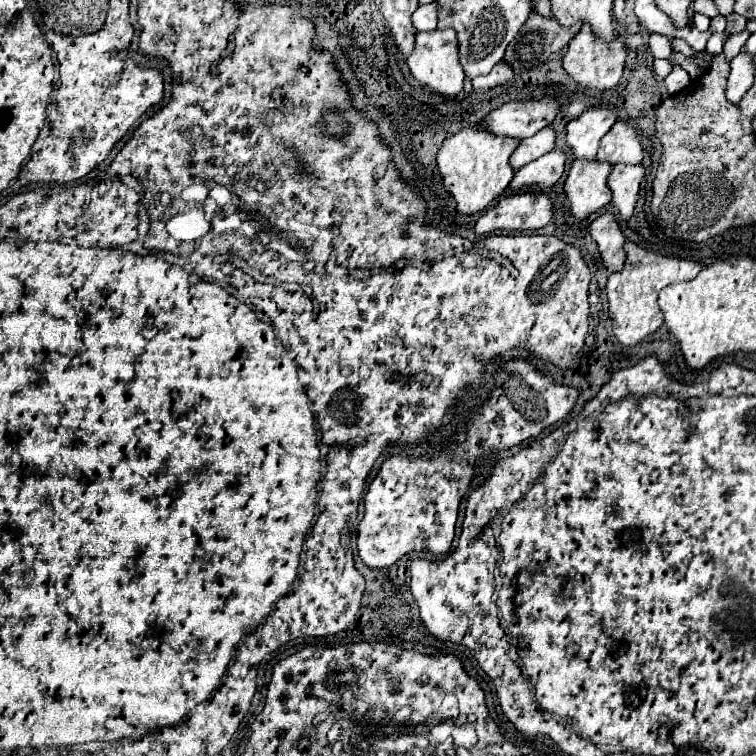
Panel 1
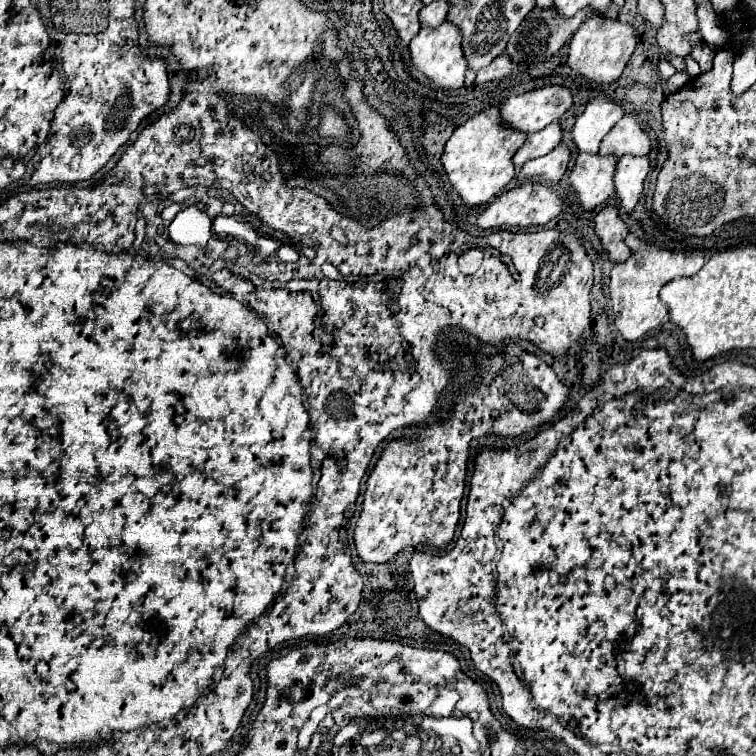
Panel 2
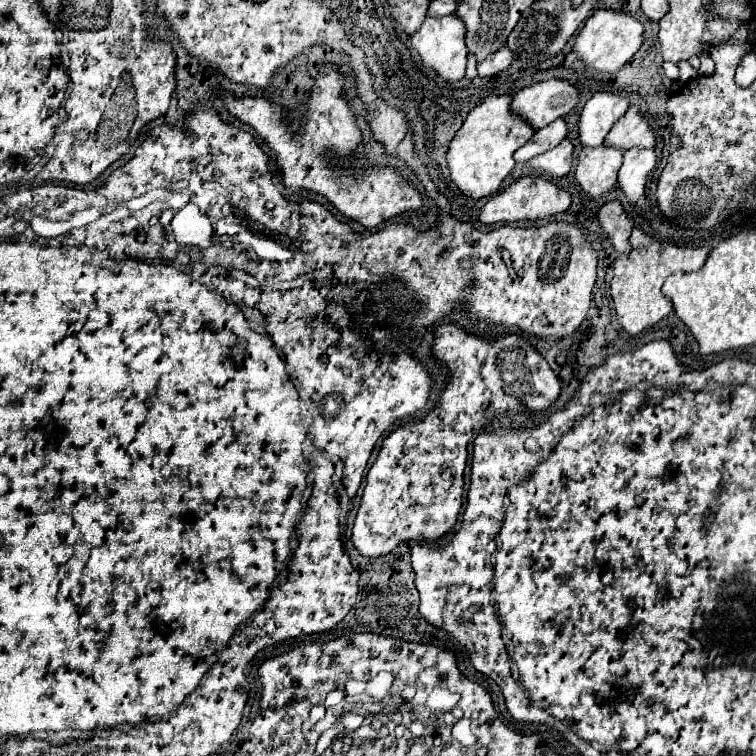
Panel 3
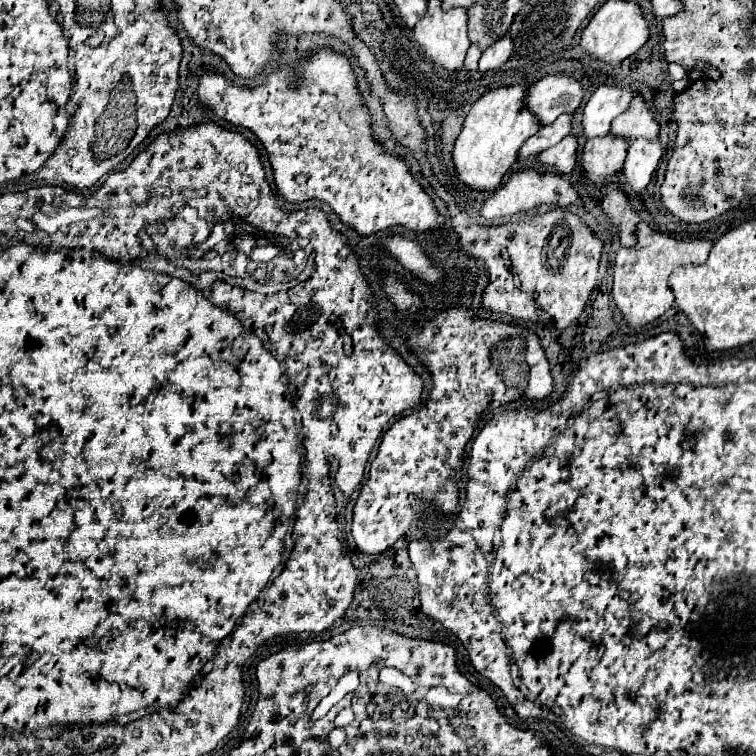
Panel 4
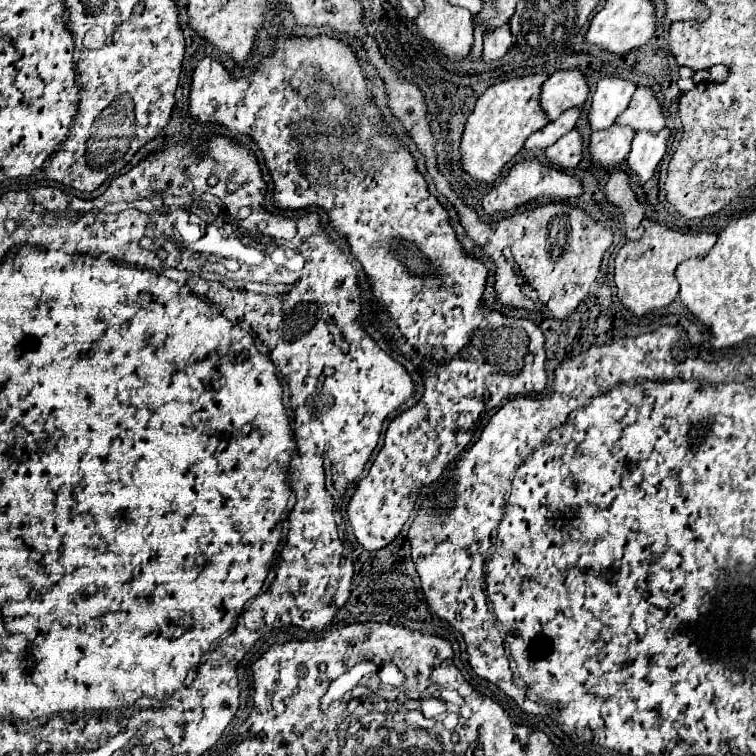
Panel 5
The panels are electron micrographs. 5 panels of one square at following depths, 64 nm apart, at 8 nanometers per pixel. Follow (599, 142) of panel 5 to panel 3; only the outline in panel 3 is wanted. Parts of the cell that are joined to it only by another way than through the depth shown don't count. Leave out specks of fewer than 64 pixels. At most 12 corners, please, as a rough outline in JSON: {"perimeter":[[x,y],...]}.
{"perimeter":[[582,148],[574,178],[592,200],[616,186],[622,152]]}

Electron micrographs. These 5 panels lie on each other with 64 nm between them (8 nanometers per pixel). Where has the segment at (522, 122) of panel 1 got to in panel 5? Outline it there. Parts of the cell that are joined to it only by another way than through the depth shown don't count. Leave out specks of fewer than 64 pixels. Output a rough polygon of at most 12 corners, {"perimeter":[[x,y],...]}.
{"perimeter":[[562,70],[540,88],[540,108],[554,122],[588,96],[582,72]]}

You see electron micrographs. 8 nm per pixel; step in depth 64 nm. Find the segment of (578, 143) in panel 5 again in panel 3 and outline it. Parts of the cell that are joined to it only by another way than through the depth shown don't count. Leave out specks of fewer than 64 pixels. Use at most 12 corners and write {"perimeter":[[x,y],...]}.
{"perimeter":[[572,144],[556,148],[532,158],[528,166],[550,180],[572,168]]}

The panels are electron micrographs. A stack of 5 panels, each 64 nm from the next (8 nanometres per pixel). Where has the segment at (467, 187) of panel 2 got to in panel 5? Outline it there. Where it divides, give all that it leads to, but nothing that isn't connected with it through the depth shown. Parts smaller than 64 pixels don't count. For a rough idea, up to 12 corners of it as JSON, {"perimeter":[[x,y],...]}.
{"perimeter":[[546,74],[490,86],[466,120],[462,170],[494,184],[548,124]]}

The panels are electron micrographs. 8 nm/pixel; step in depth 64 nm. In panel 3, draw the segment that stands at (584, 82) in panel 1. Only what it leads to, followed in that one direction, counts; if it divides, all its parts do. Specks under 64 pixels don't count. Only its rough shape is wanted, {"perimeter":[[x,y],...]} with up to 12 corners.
{"perimeter":[[596,10],[572,50],[586,68],[616,74],[642,46],[644,26]]}

